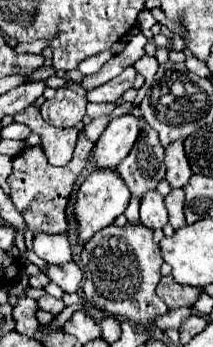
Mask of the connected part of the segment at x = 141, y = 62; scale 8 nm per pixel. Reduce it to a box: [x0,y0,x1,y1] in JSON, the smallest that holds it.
[133,54,159,106]

